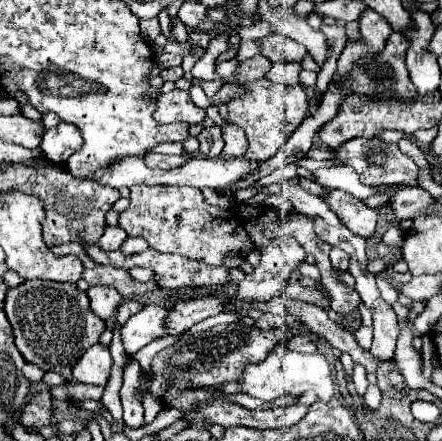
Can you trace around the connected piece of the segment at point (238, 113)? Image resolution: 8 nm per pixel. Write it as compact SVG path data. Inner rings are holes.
M269 79L259 81L247 81L245 83L245 95L231 99L229 105L229 121L243 127L245 135L249 139L249 149L245 153L245 159L249 161L267 161L273 157L289 139L289 135L301 125L307 113L307 95L301 85L279 85Z

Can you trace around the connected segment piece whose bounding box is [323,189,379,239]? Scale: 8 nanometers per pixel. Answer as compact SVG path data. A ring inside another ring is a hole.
M329 189L323 199L351 233L357 233L365 239L375 233L375 225L379 219L377 210L369 209L367 205L363 205L363 201L337 189Z

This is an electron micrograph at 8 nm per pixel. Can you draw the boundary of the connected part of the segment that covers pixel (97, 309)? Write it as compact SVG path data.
M89 287L87 297L91 301L91 311L103 321L115 315L115 309L121 301L121 295L109 287Z

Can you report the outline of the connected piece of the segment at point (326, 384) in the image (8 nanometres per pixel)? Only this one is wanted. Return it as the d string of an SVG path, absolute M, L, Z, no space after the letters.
M281 345L275 351L271 351L265 361L257 365L247 365L241 383L243 383L243 393L249 393L263 401L271 401L287 393L303 395L307 391L313 391L325 403L333 399L333 371L331 371L329 361L321 353L307 355L307 353L291 351L291 349L281 351Z

